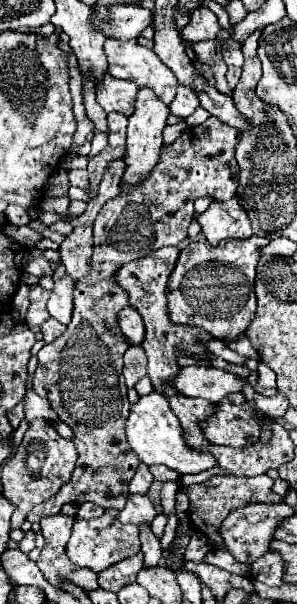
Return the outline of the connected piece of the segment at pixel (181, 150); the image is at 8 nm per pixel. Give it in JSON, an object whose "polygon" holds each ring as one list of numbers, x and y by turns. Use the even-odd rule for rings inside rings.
{"polygon":[[209,117,203,125,185,129,171,145,163,145,161,159,157,161,157,167,125,195,117,195,115,199,107,201,103,209,99,211,95,225,93,225,93,257,91,257,91,273,81,279,75,287,75,307,73,307,73,319,67,325,67,333,57,337,55,341,43,345,43,349,37,353,39,365,33,377,35,393,45,397,51,407,57,411,59,419,67,423,73,431,73,443,77,447,79,459,77,467,73,471,73,477,69,485,63,485,57,497,61,497,63,503,79,505,83,501,91,501,103,509,123,509,127,499,127,487,131,477,135,475,135,469,139,465,137,455,131,451,129,443,125,441,125,419,129,415,129,401,127,401,127,385,121,375,123,367,123,353,127,351,127,339,121,335,117,315,123,311,127,303,127,293,119,285,109,285,115,271,135,259,141,259,143,255,149,255,161,247,167,245,179,245,187,239,187,227,193,219,193,201,197,197,213,197,219,201,231,199,237,193,237,163,235,163,235,145,239,141,241,133,233,131,233,127,221,123,217,117]]}

